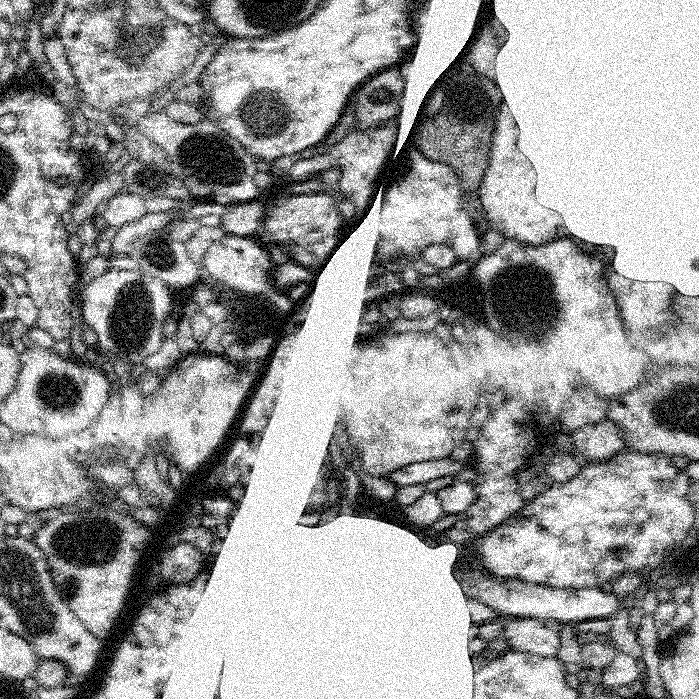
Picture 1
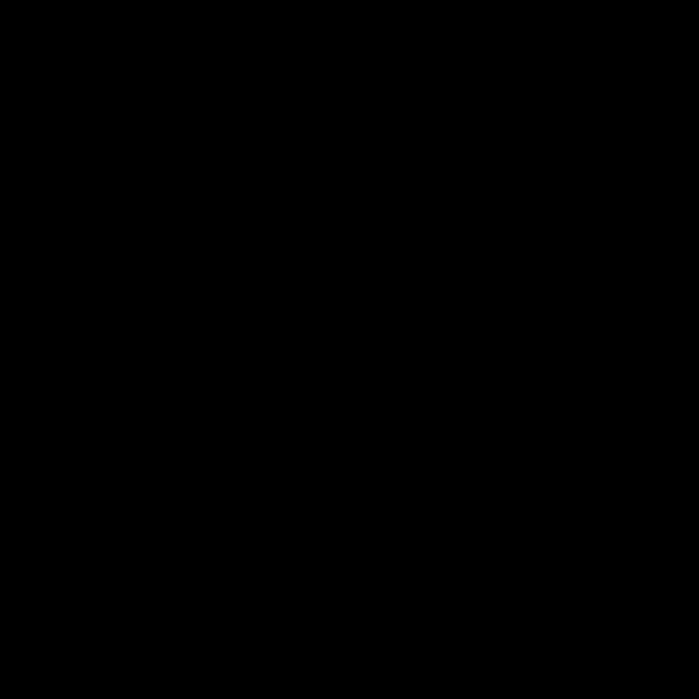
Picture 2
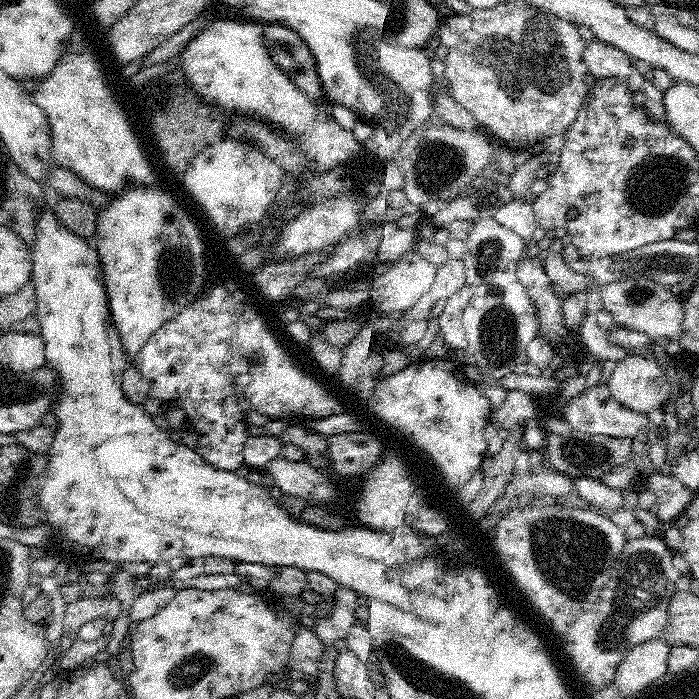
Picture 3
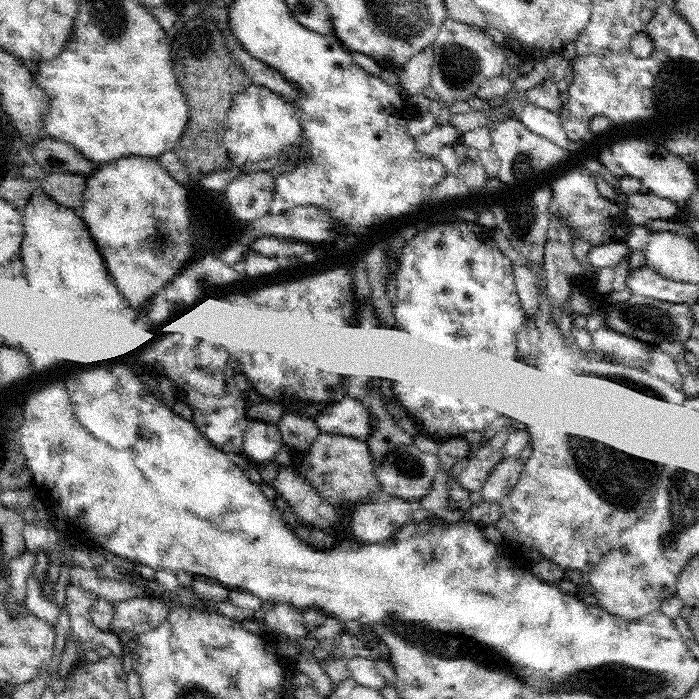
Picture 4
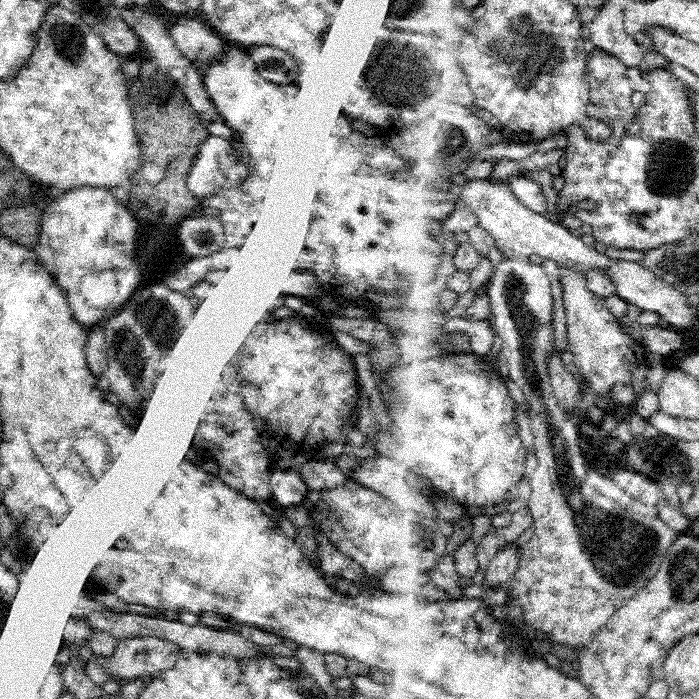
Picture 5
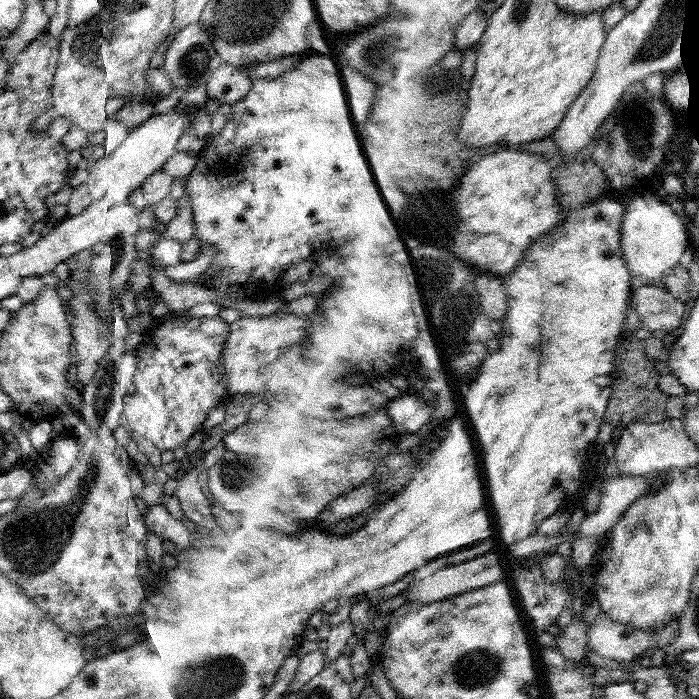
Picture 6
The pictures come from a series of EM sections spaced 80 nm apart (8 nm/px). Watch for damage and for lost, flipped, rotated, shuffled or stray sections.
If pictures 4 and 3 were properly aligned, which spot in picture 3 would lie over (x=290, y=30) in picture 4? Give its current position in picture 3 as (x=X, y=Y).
(x=267, y=73)

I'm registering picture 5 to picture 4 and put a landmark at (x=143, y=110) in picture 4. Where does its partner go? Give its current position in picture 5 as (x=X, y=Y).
(x=104, y=144)

